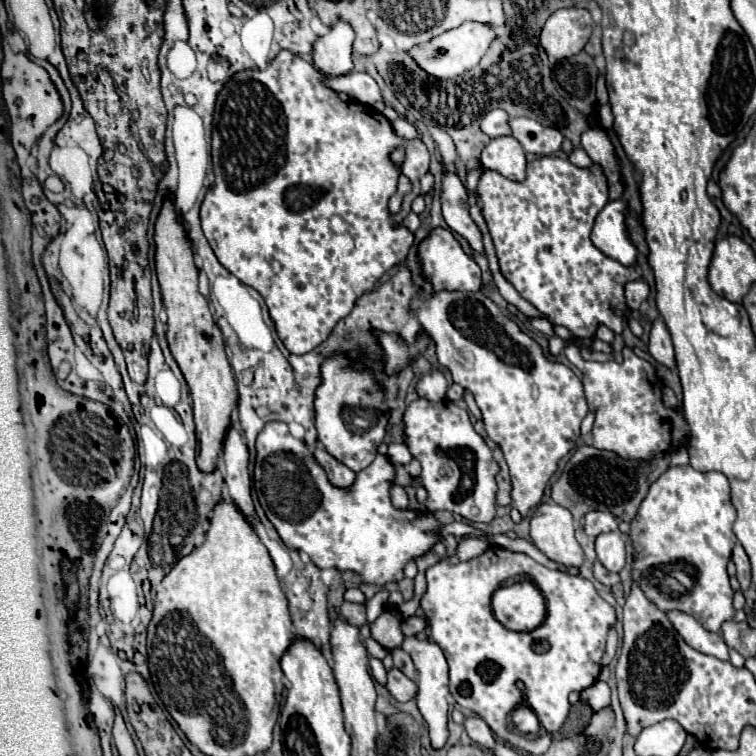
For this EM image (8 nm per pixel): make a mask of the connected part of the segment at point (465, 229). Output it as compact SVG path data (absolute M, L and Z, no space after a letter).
M447 172L441 180L441 202L443 202L443 218L451 232L459 234L467 240L469 248L477 254L483 254L483 236L479 226L473 222L469 214L469 202L467 202L467 190L457 174Z

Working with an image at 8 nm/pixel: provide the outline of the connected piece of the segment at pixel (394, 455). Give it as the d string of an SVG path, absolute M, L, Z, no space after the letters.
M391 444L389 446L389 458L391 458L391 462L407 464L407 462L411 462L411 452L407 450L405 444Z

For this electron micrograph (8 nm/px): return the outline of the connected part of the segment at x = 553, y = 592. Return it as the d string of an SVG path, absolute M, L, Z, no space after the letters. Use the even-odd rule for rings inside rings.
M491 546L469 562L449 564L447 560L441 560L425 570L425 578L427 590L421 598L421 608L429 618L429 638L443 650L447 658L449 690L455 702L461 708L479 714L499 738L503 738L507 716L515 710L515 706L521 706L523 702L537 714L547 734L557 732L569 714L569 692L585 690L599 678L607 630L611 624L615 624L615 608L597 594L595 586L587 578L561 574L543 564L537 564L527 554L511 552L501 546ZM527 570L539 570L539 590L547 602L547 616L537 630L513 632L495 620L491 610L491 596L497 590L497 584L503 584L515 576L527 576ZM515 682L521 682L523 688L519 688Z

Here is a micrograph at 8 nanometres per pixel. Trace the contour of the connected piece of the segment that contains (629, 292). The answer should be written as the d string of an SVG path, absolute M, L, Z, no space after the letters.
M643 280L637 282L627 282L625 286L625 302L629 310L637 310L641 306L641 302L647 298L649 294L649 286Z

